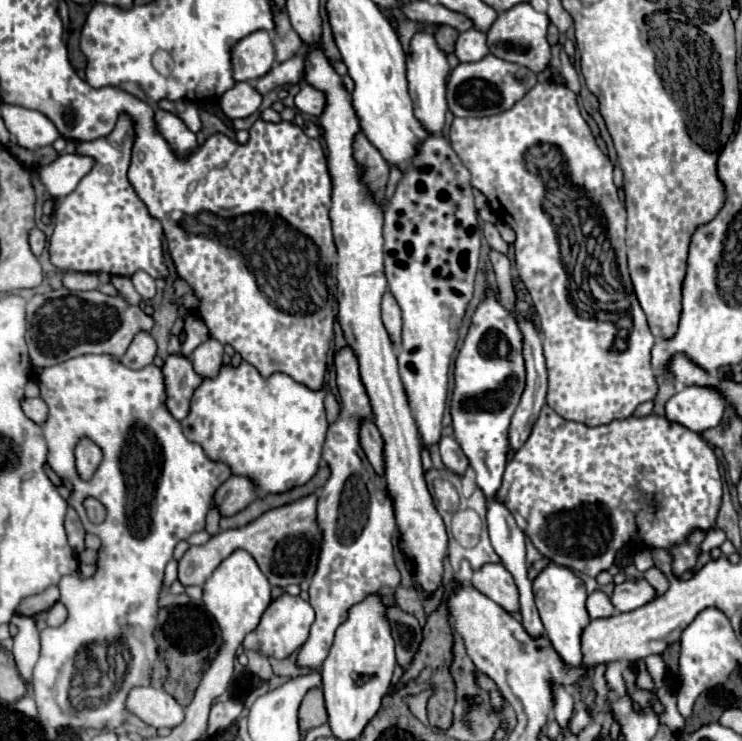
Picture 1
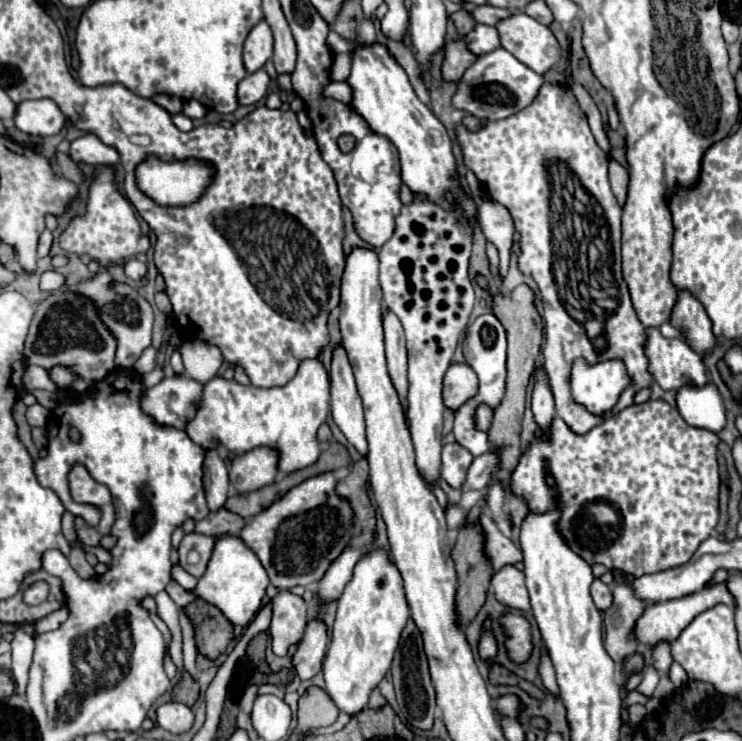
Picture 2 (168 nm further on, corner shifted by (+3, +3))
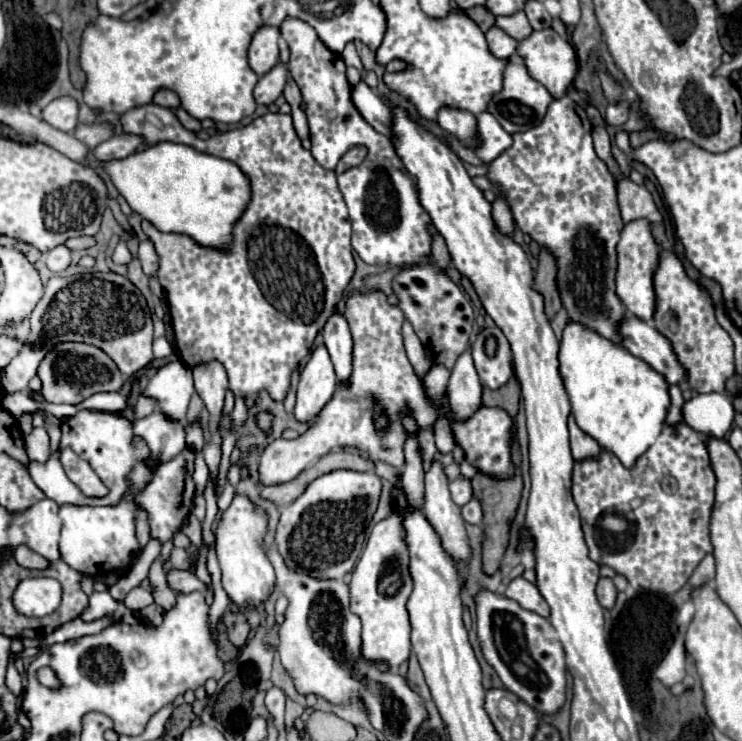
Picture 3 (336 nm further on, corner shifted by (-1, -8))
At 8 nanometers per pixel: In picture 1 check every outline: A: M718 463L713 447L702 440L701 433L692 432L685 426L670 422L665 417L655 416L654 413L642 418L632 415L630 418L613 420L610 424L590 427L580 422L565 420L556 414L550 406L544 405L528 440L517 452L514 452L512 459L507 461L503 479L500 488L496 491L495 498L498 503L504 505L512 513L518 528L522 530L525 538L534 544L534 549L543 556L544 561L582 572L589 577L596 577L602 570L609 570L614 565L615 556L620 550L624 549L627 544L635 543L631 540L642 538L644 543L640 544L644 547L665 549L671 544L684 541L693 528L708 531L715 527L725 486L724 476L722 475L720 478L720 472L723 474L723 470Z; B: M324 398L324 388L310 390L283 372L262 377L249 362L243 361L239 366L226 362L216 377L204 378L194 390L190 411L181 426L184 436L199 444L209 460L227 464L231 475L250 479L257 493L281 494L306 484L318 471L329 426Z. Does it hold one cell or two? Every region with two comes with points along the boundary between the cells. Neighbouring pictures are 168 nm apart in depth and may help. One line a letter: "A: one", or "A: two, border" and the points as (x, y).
A: one
B: one

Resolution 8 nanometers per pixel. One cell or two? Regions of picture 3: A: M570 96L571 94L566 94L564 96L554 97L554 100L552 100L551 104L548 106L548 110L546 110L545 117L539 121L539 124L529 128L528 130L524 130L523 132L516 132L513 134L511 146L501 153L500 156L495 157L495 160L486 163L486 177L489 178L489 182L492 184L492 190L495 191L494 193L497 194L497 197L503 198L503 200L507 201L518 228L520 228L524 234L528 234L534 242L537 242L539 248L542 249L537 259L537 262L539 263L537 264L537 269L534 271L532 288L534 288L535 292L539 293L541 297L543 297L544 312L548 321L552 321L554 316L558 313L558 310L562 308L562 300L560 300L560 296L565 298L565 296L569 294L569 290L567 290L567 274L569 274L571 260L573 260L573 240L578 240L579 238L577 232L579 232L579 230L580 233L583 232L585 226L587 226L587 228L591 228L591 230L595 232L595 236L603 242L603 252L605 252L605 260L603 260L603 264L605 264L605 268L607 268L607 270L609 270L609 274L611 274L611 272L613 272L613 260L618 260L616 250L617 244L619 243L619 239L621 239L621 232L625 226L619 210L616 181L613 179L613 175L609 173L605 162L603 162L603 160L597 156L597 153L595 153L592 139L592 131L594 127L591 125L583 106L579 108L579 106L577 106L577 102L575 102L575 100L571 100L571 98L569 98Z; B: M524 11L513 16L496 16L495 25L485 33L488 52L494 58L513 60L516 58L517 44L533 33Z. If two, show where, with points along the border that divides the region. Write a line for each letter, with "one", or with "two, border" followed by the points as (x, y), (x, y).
A: two, border (542, 249), (554, 259), (556, 268), (555, 284), (560, 295)
B: two, border (494, 26), (510, 35), (517, 43)

